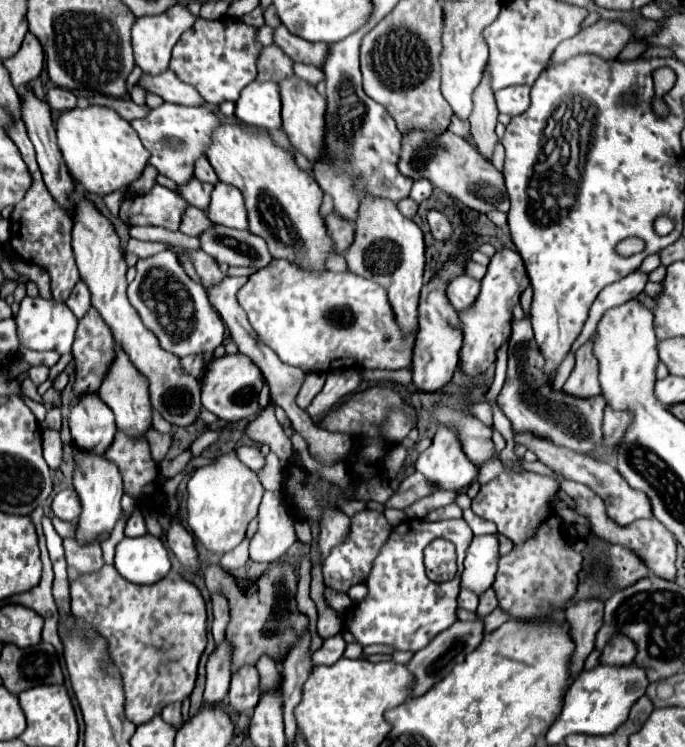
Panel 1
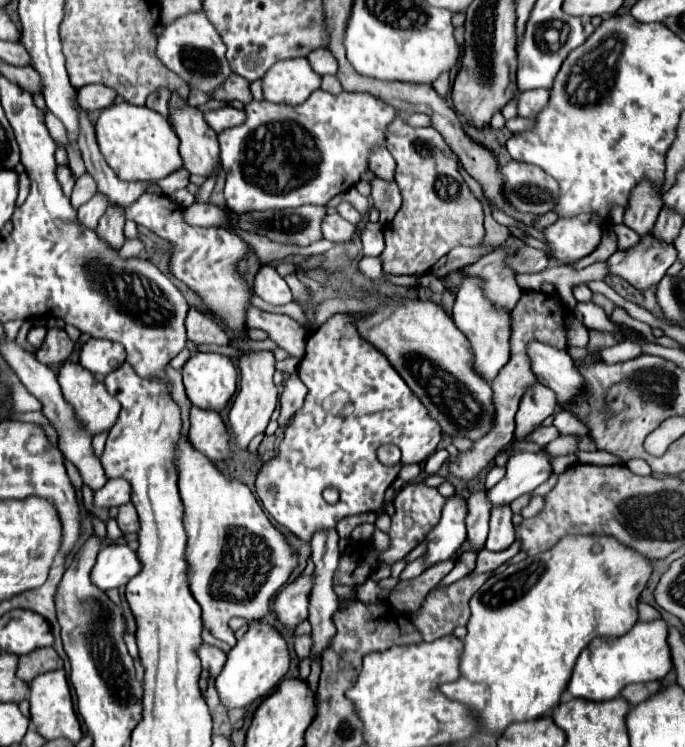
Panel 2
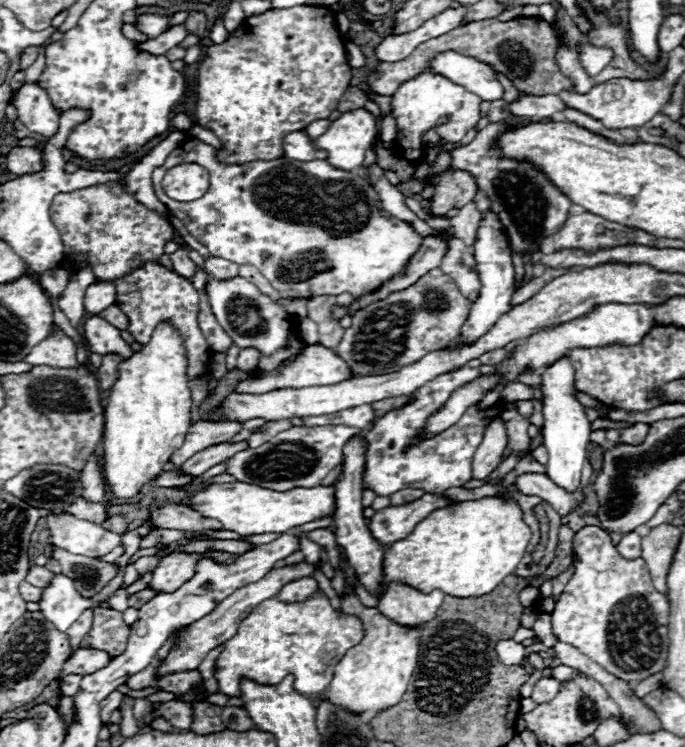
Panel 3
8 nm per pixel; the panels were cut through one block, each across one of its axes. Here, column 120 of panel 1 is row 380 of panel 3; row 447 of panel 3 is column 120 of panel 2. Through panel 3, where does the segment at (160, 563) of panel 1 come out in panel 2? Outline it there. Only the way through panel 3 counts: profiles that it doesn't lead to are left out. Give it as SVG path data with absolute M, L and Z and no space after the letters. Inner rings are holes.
M118 544L106 546L98 552L96 566L92 568L92 582L106 592L110 588L126 586L140 570L142 564L134 550Z

